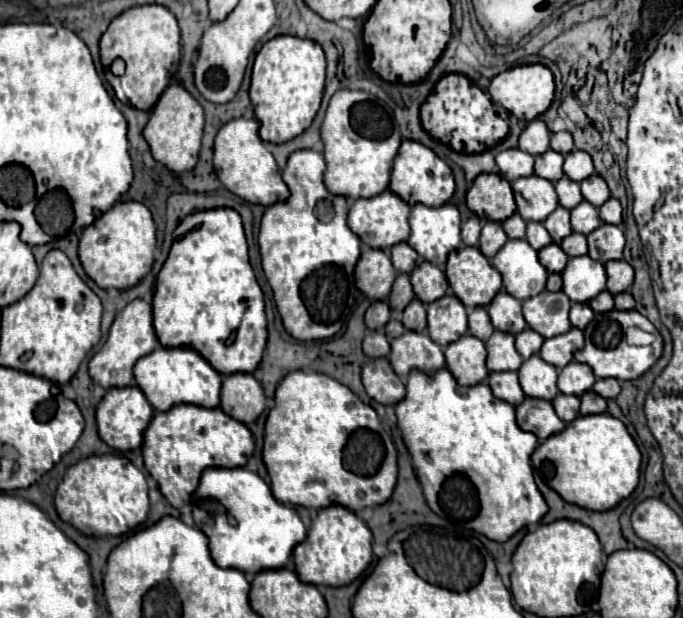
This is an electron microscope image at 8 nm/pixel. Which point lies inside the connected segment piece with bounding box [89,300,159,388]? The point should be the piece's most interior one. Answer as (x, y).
(132, 335)

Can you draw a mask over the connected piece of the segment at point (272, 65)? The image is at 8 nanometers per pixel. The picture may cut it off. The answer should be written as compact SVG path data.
M275 36L255 56L251 76L251 102L255 116L261 122L263 142L283 144L303 134L321 104L325 84L325 54L323 48L313 40L297 36Z

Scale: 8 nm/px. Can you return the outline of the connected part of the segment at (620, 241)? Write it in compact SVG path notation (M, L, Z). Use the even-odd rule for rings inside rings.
M601 224L587 236L589 242L589 256L599 262L621 260L625 248L625 234L615 224Z

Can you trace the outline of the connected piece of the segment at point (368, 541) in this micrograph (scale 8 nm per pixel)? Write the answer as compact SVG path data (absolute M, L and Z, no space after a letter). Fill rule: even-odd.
M339 504L327 506L319 510L317 518L311 522L305 542L297 544L293 552L297 574L303 582L309 584L325 584L325 586L351 584L371 564L373 560L371 544L373 544L373 534L361 518L357 518L345 506Z

